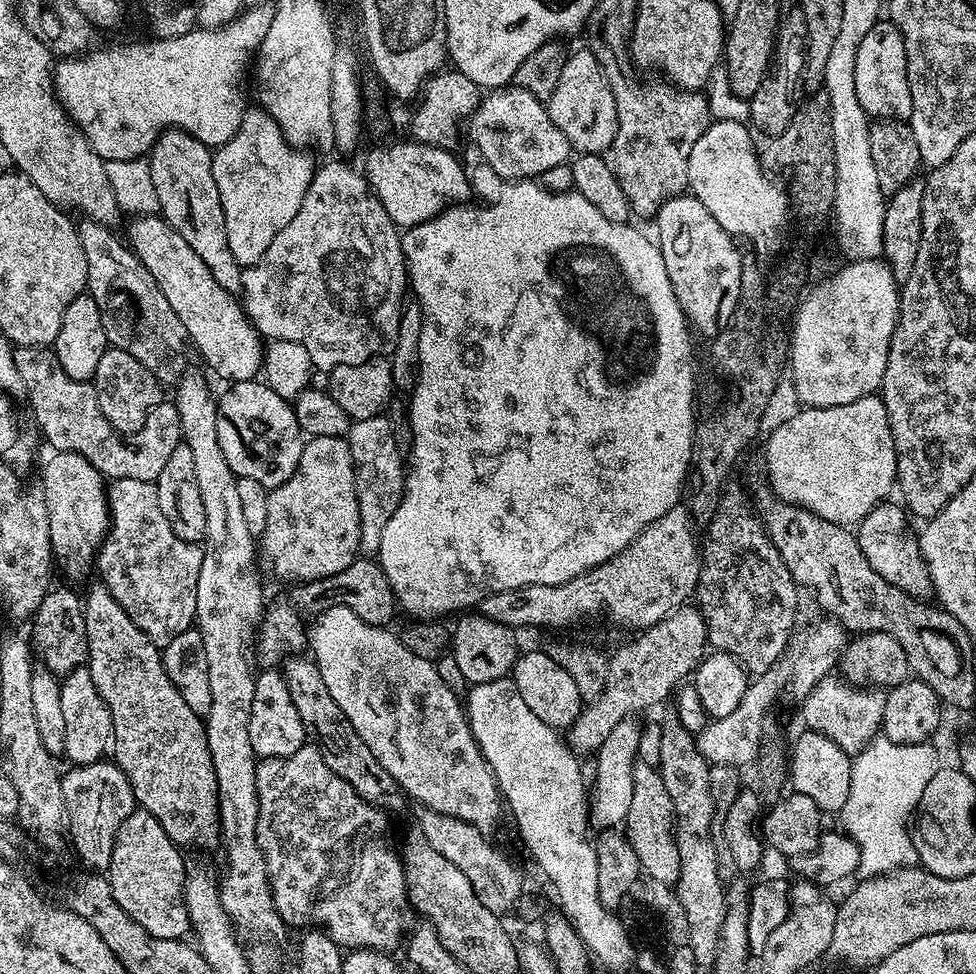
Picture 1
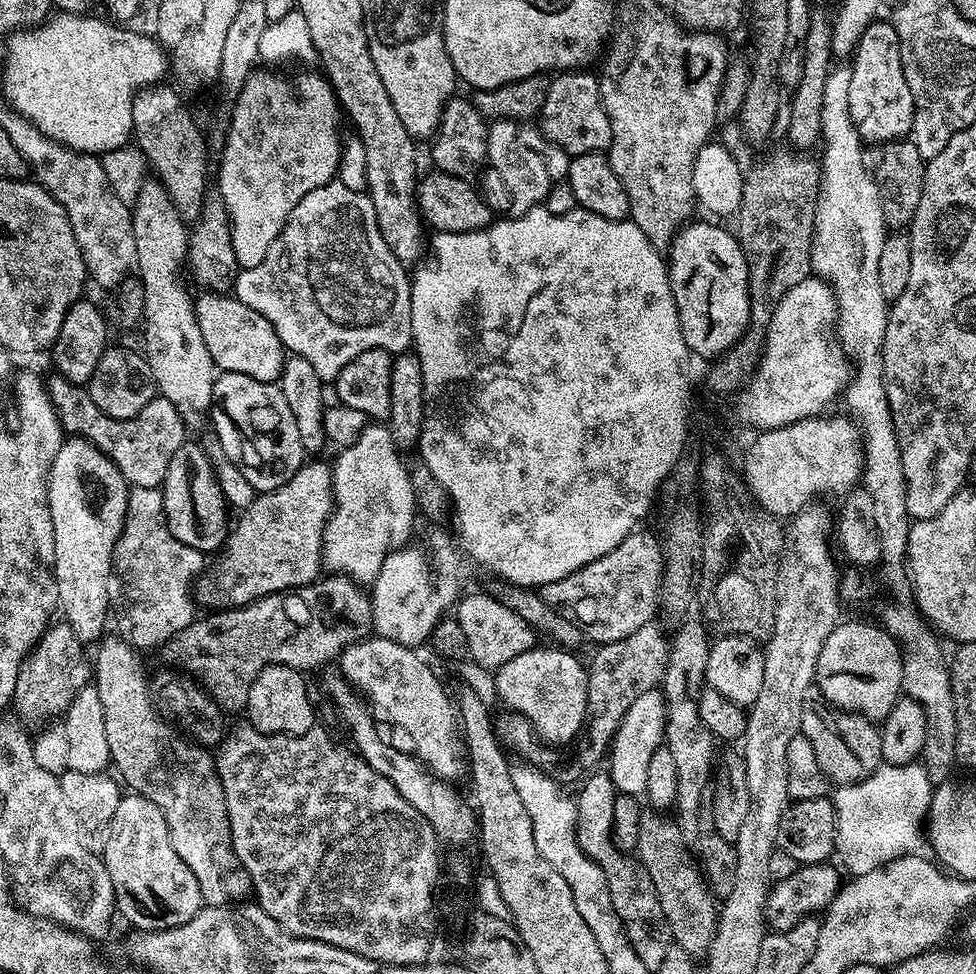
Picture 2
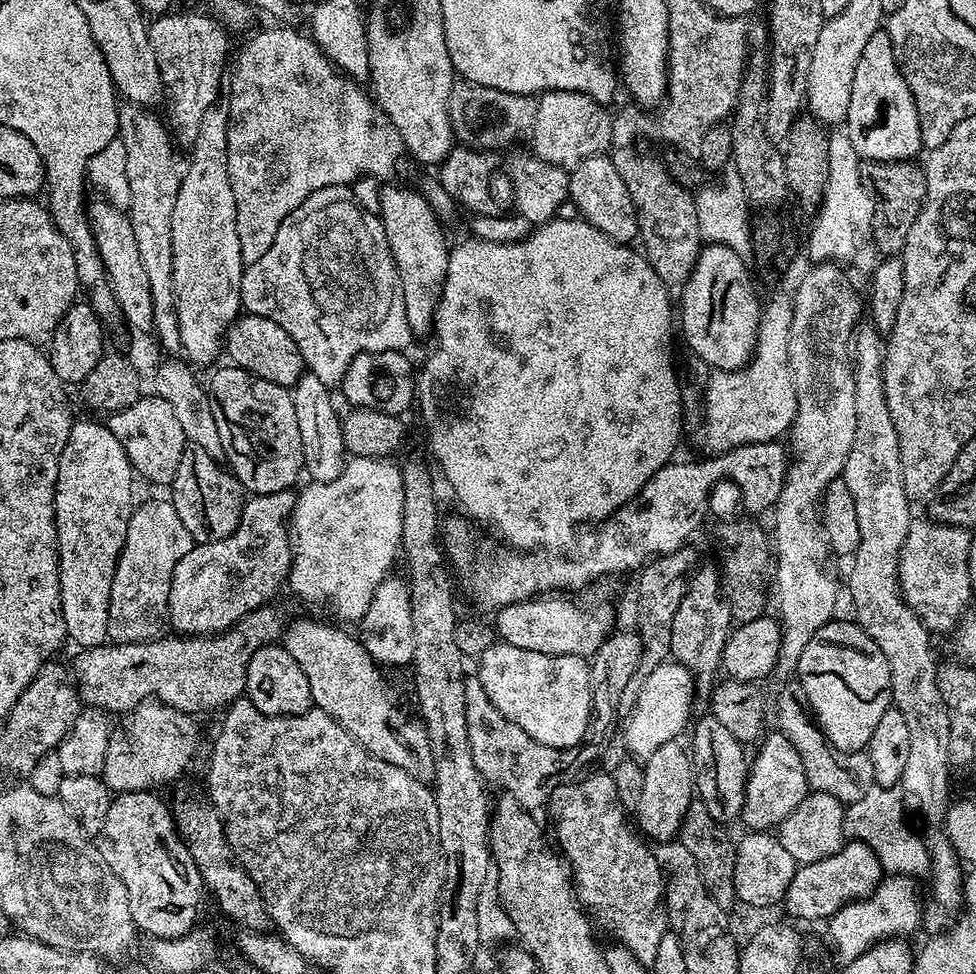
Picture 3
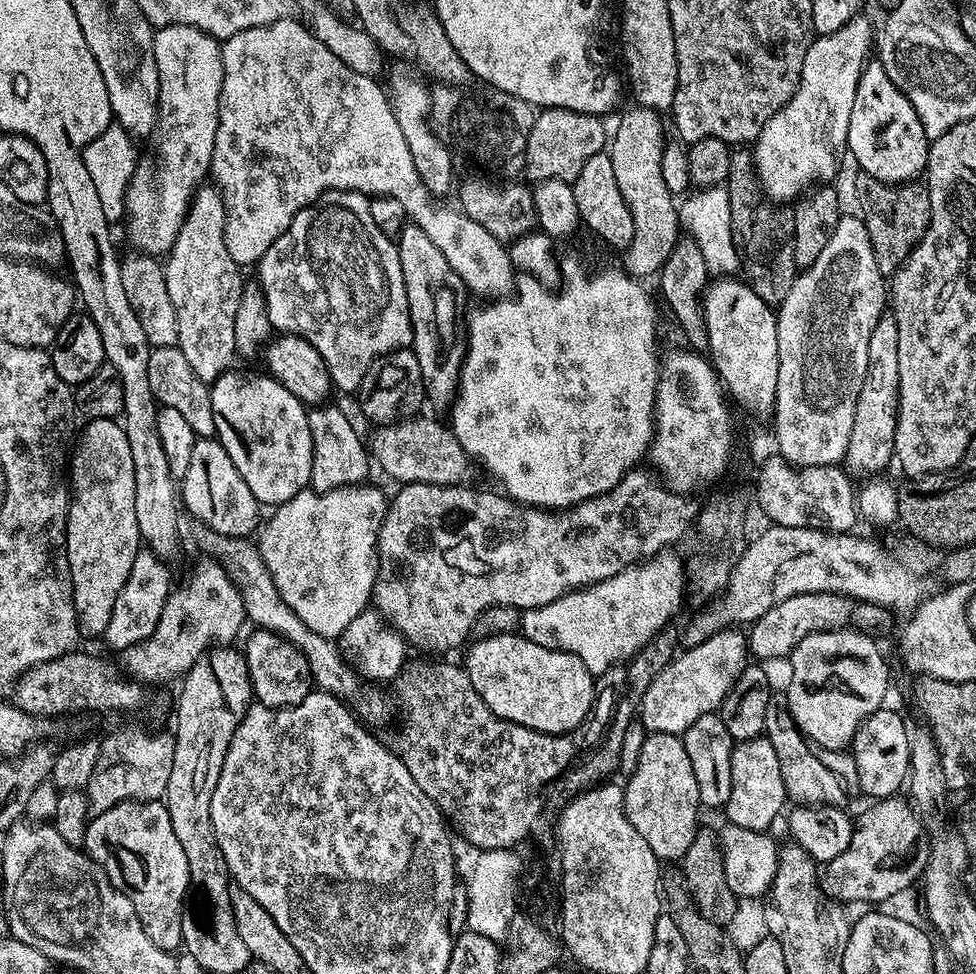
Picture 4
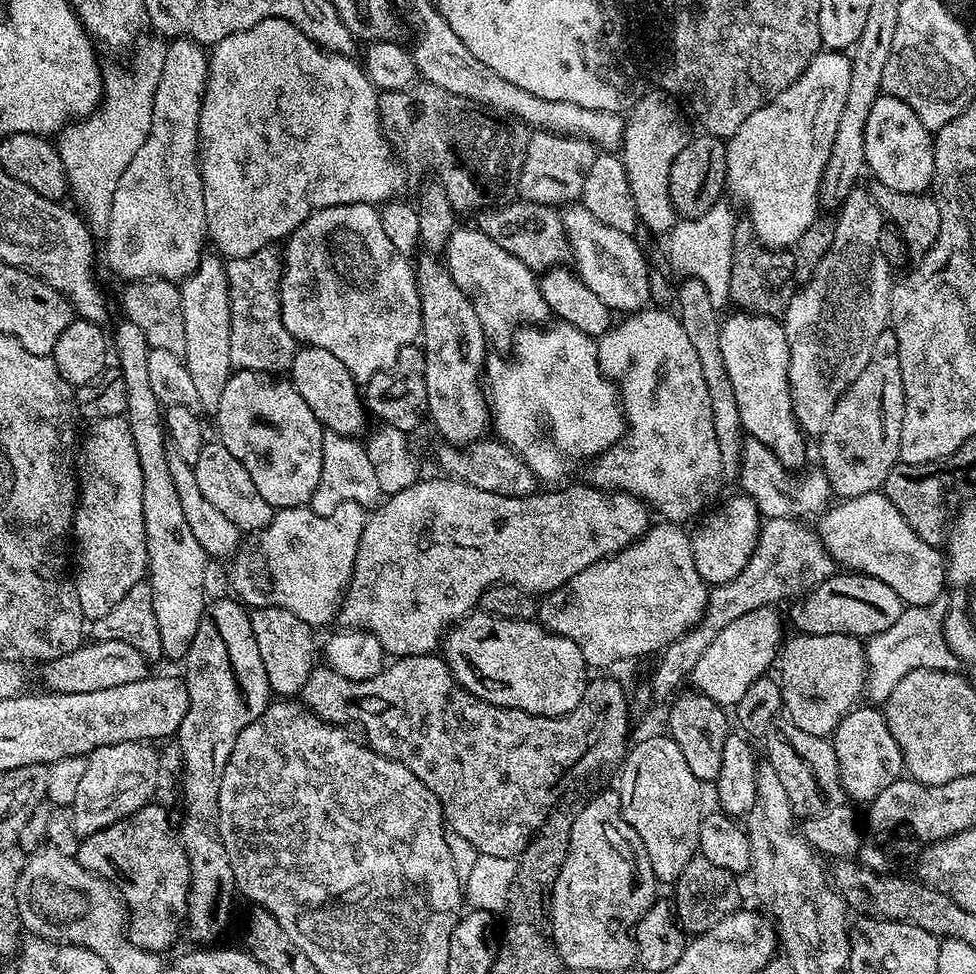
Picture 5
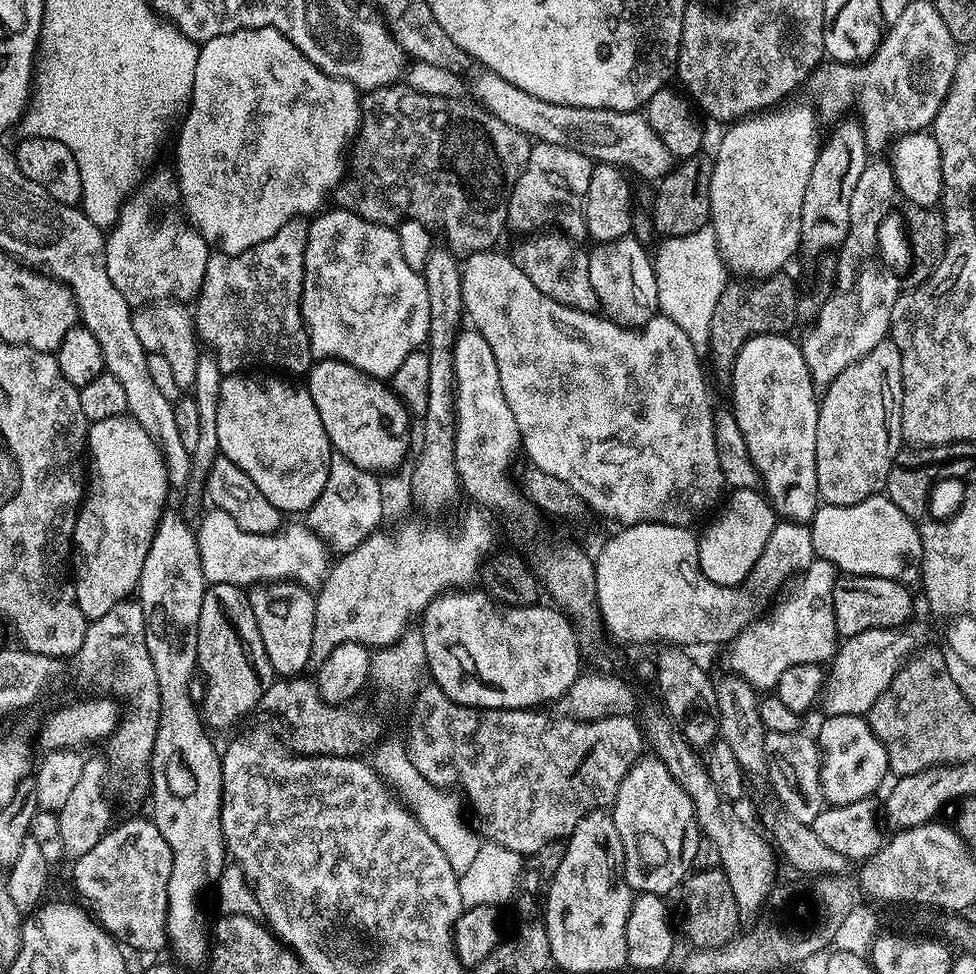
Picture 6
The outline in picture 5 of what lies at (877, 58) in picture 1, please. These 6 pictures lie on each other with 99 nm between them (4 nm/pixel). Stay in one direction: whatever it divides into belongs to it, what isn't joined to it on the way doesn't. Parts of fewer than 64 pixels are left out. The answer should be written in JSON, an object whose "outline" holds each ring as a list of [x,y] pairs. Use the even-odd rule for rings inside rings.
{"outline":[[[881,94],[870,110],[870,118],[866,118],[864,131],[864,163],[867,171],[876,175],[875,183],[902,194],[927,193],[936,179],[935,153],[933,133],[922,126],[918,114],[906,102]]]}

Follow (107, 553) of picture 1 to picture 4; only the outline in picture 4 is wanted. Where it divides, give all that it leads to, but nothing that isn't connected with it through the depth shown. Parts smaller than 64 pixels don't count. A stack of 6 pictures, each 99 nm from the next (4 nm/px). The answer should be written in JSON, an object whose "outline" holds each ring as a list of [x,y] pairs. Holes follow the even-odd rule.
{"outline":[[[141,550],[134,558],[134,566],[130,566],[130,578],[126,578],[126,586],[118,590],[118,598],[114,598],[114,610],[110,614],[110,622],[102,637],[112,648],[123,650],[150,638],[160,621],[162,606],[166,606],[172,576],[163,559],[151,550]]]}

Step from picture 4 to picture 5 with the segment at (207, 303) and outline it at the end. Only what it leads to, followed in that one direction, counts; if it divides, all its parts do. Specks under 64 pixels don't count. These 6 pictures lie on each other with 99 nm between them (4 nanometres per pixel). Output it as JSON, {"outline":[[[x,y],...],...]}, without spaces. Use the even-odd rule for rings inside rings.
{"outline":[[[214,254],[201,257],[195,271],[180,286],[182,298],[182,326],[186,326],[186,350],[182,357],[186,370],[200,399],[199,407],[215,414],[226,382],[234,371],[230,360],[230,302],[229,282],[225,263]]]}

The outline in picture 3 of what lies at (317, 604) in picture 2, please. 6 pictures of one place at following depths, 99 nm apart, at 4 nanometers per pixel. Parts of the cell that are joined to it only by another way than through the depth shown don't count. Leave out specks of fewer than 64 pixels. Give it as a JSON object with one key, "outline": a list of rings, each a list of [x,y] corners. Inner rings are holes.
{"outline":[[[272,607],[256,608],[227,632],[219,634],[210,636],[164,634],[155,640],[143,640],[137,644],[105,642],[97,648],[77,651],[76,661],[70,664],[70,671],[81,701],[87,707],[101,708],[109,714],[132,712],[140,704],[149,702],[159,702],[189,714],[212,712],[215,708],[227,709],[229,704],[245,695],[246,670],[250,666],[250,658],[254,658],[254,654],[264,644],[275,644],[284,635],[286,616]]]}

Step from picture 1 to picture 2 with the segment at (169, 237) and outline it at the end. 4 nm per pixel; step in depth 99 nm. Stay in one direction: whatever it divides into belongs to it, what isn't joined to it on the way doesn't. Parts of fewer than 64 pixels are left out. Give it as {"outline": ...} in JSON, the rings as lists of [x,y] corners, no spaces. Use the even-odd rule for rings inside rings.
{"outline":[[[213,290],[200,293],[201,296],[197,295],[194,300],[198,327],[219,371],[246,374],[267,384],[279,381],[286,359],[286,349],[274,326],[270,326],[270,322],[266,322],[266,318],[262,318],[258,310],[250,310],[250,306],[237,300],[235,295],[221,294]]]}

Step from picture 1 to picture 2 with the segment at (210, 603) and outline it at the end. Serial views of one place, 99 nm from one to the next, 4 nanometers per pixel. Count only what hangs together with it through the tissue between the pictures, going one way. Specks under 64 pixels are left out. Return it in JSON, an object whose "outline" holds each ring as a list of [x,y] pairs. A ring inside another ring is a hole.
{"outline":[[[156,178],[145,179],[132,209],[132,229],[136,247],[135,271],[140,272],[138,283],[144,290],[144,348],[142,354],[150,366],[151,376],[156,382],[159,395],[169,399],[181,414],[187,429],[194,430],[202,422],[202,414],[207,415],[212,406],[214,382],[219,376],[219,368],[210,356],[210,350],[202,339],[198,327],[196,308],[192,294],[188,294],[184,280],[180,277],[180,266],[184,266],[188,255],[189,229],[170,194]]]}

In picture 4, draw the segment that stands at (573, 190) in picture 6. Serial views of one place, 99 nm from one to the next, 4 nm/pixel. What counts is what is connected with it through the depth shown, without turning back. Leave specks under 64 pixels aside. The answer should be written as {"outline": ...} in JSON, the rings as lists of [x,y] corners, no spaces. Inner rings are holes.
{"outline":[[[545,108],[537,111],[536,121],[530,130],[526,146],[526,162],[523,171],[528,172],[532,182],[543,180],[573,181],[582,174],[582,166],[594,158],[594,154],[605,151],[604,123],[599,116],[585,112],[571,112],[565,108]]]}

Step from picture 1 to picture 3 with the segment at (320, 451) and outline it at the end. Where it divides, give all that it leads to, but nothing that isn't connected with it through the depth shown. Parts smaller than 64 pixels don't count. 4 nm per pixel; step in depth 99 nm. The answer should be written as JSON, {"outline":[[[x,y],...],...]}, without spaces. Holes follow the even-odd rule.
{"outline":[[[295,491],[271,492],[245,499],[238,526],[226,538],[197,543],[174,566],[174,578],[170,586],[167,623],[173,633],[182,636],[210,636],[227,632],[246,614],[265,607],[268,600],[281,587],[285,587],[288,572],[292,568],[294,544],[290,539],[289,524],[296,509]]]}

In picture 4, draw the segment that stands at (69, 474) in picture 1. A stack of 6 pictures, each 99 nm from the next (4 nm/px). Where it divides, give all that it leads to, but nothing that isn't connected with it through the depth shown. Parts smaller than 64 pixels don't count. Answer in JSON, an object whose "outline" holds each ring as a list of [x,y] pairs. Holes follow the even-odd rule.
{"outline":[[[88,420],[85,423],[84,433],[80,436],[80,445],[75,445],[70,456],[70,496],[68,502],[68,521],[66,522],[66,554],[70,566],[70,578],[74,590],[74,610],[76,621],[80,624],[80,631],[85,637],[103,637],[107,624],[110,622],[110,614],[114,610],[114,598],[118,598],[118,590],[126,586],[126,578],[130,578],[130,566],[134,566],[134,558],[142,550],[140,531],[138,530],[138,518],[134,514],[134,461],[130,458],[130,442],[126,442],[123,423],[116,420]]]}

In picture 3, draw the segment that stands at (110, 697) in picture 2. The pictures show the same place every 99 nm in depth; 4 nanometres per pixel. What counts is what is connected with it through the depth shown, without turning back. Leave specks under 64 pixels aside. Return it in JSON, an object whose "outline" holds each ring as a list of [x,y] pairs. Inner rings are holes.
{"outline":[[[180,796],[171,801],[170,811],[174,817],[176,831],[188,845],[188,853],[200,871],[203,887],[212,891],[216,904],[224,916],[229,916],[238,927],[248,932],[268,932],[270,921],[268,907],[264,905],[258,886],[248,877],[248,871],[238,862],[234,850],[228,844],[220,816],[207,799],[196,796]]]}

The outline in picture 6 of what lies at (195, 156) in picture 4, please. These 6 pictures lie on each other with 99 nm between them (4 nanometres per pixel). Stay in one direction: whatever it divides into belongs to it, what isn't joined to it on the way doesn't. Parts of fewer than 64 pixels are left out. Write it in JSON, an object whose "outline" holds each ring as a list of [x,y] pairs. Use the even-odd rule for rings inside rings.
{"outline":[[[171,171],[168,172],[156,172],[153,176],[151,173],[147,178],[140,181],[135,191],[125,199],[116,219],[116,225],[110,229],[104,241],[106,274],[110,274],[110,282],[114,282],[114,286],[118,286],[120,293],[133,306],[169,298],[188,302],[191,296],[192,299],[199,297],[200,287],[206,274],[210,244],[200,233],[199,228],[192,227],[191,223],[184,218],[181,220],[156,220],[155,214],[152,213],[152,204],[177,203],[178,180]]]}

